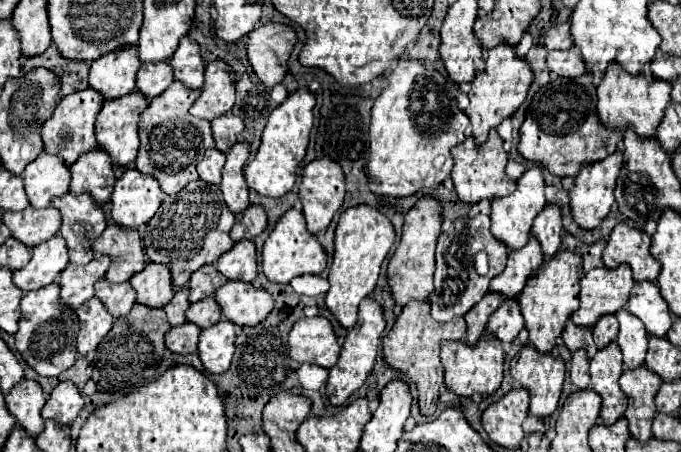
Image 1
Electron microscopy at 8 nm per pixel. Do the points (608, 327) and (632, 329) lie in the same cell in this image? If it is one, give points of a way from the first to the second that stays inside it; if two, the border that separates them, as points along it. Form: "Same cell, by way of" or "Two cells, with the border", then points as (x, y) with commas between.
Two cells, with the border (616, 315), (620, 326), (619, 335), (616, 341)

